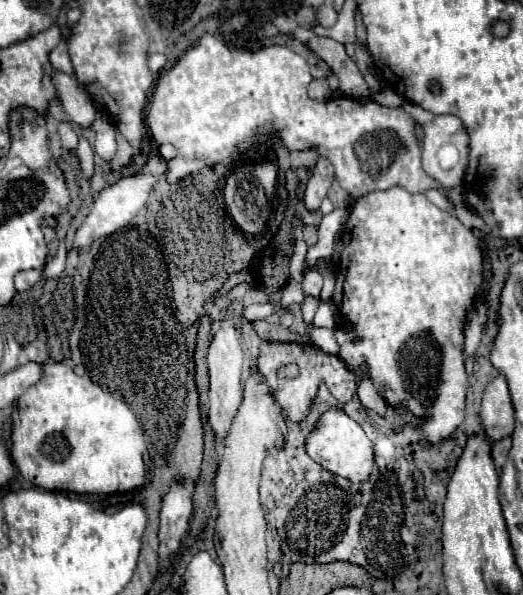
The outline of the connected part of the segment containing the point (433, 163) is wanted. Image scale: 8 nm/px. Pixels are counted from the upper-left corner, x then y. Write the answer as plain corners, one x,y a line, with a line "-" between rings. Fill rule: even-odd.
405,102
403,110
411,114
423,128
423,170
439,182
443,194
455,186
461,186
469,160
469,134
461,120
457,116
435,116
411,102

